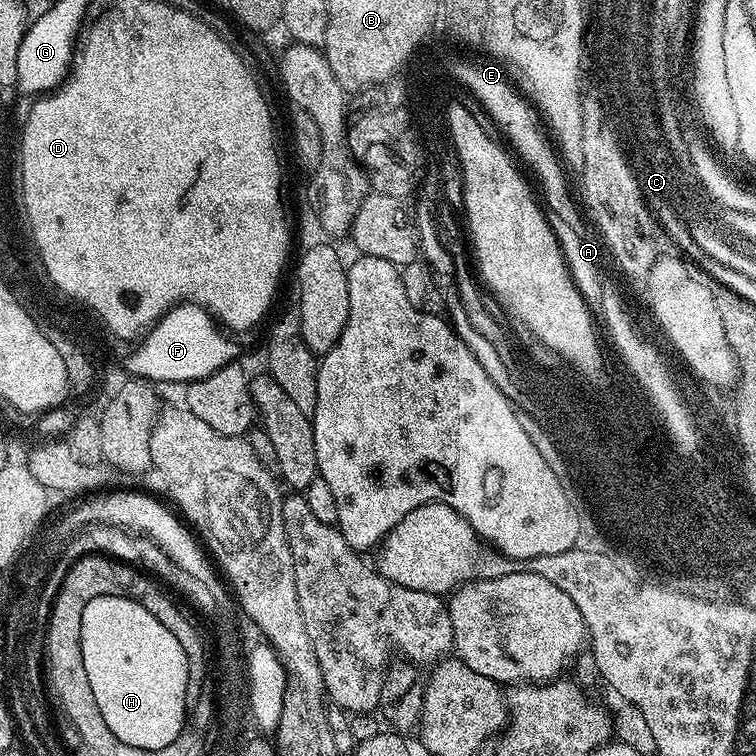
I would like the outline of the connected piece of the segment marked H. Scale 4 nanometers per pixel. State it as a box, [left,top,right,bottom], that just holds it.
[81,596,188,754]

